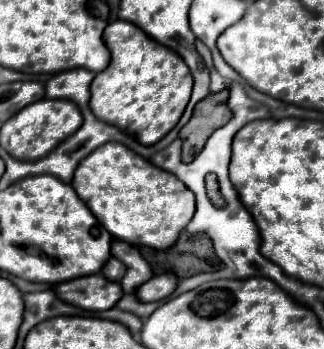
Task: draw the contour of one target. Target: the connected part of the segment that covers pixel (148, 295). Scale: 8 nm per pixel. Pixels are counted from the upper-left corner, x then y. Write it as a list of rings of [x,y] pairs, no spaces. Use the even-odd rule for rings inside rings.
[[[167,272],[167,274],[153,276],[149,282],[145,282],[137,290],[137,296],[143,302],[155,302],[155,300],[163,300],[163,298],[171,296],[175,288],[177,288],[177,276],[171,274],[171,272]]]

